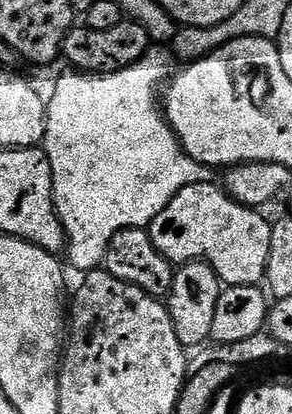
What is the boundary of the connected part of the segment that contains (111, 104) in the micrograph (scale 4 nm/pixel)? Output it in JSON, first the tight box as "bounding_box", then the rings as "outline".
{"bounding_box":[43,45,215,273],"outline":[[[151,45],[148,46],[145,50],[143,57],[140,58],[139,61],[132,63],[129,66],[121,67],[119,70],[109,71],[107,74],[94,74],[93,72],[78,72],[78,71],[67,71],[67,74],[61,76],[55,83],[55,87],[53,89],[53,93],[48,96],[46,102],[46,115],[47,115],[47,125],[45,126],[45,142],[43,144],[43,150],[45,155],[49,159],[49,164],[51,165],[51,173],[53,174],[53,204],[55,205],[55,209],[57,210],[57,216],[59,217],[59,221],[63,225],[63,229],[65,230],[65,242],[67,244],[67,256],[69,255],[69,263],[68,266],[75,270],[81,271],[80,273],[88,273],[90,271],[98,270],[104,264],[105,254],[107,253],[107,245],[111,241],[111,237],[115,237],[115,233],[119,233],[123,229],[127,229],[128,227],[144,227],[148,228],[148,225],[151,221],[155,221],[155,217],[159,217],[159,213],[163,213],[163,209],[167,209],[167,205],[171,205],[171,197],[175,197],[175,193],[179,193],[179,189],[183,189],[189,183],[208,183],[210,180],[214,178],[215,175],[214,168],[205,166],[204,163],[200,163],[199,161],[195,161],[192,157],[190,157],[187,152],[181,147],[181,142],[177,139],[177,134],[173,131],[173,126],[169,123],[168,119],[165,118],[163,107],[161,104],[161,100],[163,97],[163,90],[168,84],[169,79],[172,78],[172,75],[175,71],[175,66],[173,67],[173,63],[175,64],[175,56],[172,50],[165,45]]]}

